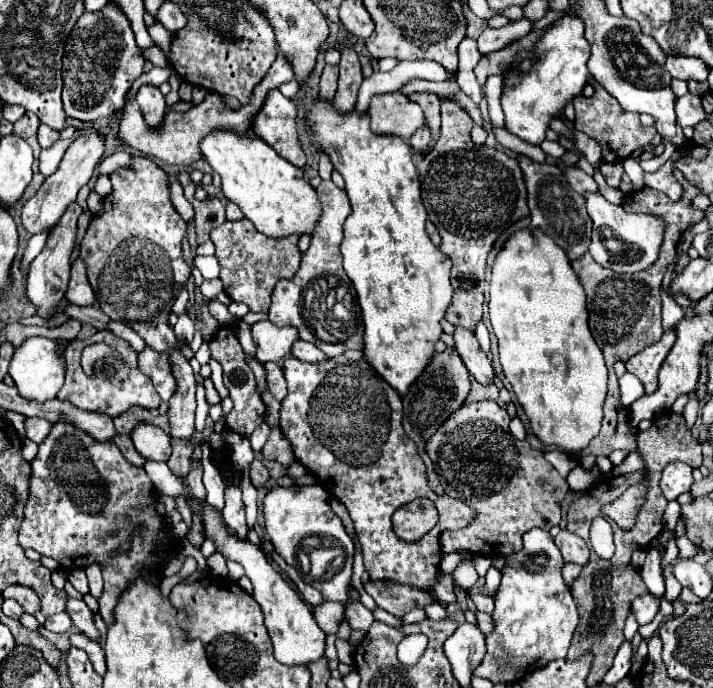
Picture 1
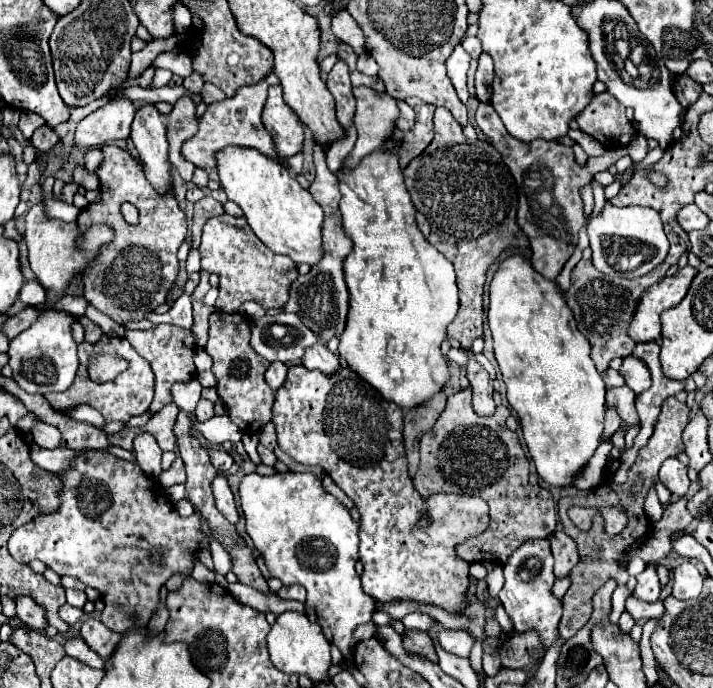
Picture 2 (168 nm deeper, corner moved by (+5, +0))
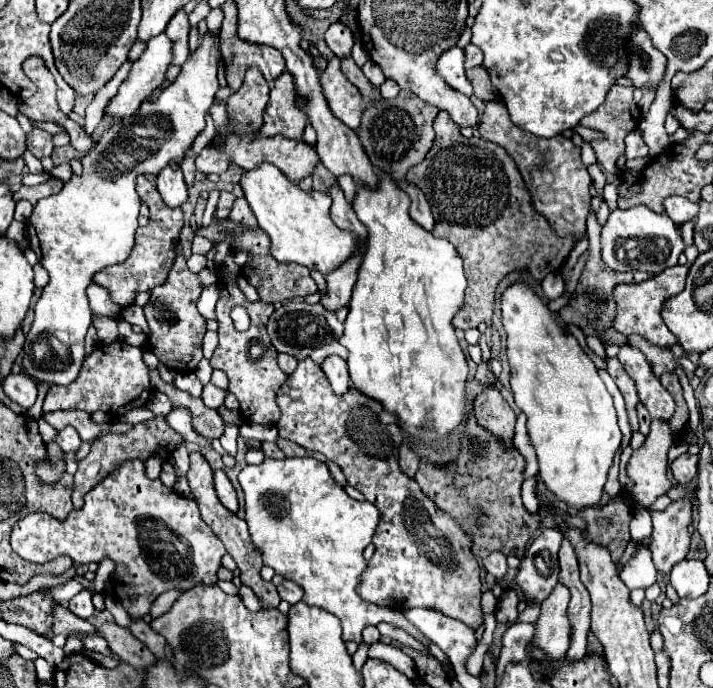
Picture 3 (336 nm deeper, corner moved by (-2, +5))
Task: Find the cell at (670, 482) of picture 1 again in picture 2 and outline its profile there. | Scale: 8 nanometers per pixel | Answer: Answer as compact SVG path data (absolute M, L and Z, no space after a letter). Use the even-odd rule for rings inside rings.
M669 458L663 462L659 470L659 480L675 496L685 496L691 484L691 480L687 478L687 466L681 464L677 458Z

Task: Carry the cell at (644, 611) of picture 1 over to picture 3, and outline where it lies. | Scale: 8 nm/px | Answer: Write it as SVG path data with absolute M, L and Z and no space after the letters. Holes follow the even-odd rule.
M692 487L682 499L672 501L666 511L650 511L654 531L650 535L650 551L654 565L660 573L668 573L678 561L688 555L690 535L688 527L692 523L692 499L696 487Z

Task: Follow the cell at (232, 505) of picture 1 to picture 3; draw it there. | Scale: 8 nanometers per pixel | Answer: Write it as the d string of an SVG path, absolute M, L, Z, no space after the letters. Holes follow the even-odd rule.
M216 469L214 471L214 489L216 489L216 495L220 499L220 503L230 509L232 513L238 511L238 499L236 499L236 491L230 483L230 479L226 477L226 473L222 469Z

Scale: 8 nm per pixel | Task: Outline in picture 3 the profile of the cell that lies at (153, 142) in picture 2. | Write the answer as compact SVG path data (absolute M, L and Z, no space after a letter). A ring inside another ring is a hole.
M170 163L160 171L160 175L156 177L156 189L168 207L180 207L188 199L188 189L176 163Z

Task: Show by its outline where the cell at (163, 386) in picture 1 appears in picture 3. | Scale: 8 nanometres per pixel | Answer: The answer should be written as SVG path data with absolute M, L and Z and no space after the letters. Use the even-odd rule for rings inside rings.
M176 241L176 261L164 285L150 291L150 301L144 305L144 317L150 327L148 347L154 355L174 371L194 371L202 359L202 337L206 333L206 319L198 313L196 303L202 293L198 275L190 273L182 253L182 243Z

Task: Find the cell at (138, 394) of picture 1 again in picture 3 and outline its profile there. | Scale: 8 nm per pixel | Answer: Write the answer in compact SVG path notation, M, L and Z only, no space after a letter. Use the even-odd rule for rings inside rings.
M116 341L108 347L98 345L92 351L92 355L84 361L72 385L66 387L52 385L44 399L44 411L82 409L86 413L104 411L110 415L122 415L136 405L144 405L150 399L150 393L152 393L152 385L148 377L148 367L142 361L142 349Z

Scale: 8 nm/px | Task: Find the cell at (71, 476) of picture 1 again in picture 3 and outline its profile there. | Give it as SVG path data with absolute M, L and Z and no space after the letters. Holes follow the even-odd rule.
M126 461L116 471L112 471L100 485L96 485L84 497L84 507L72 511L66 521L58 521L44 512L35 512L22 517L10 535L12 549L26 561L48 563L58 555L70 555L74 563L88 565L100 563L104 557L110 557L116 563L114 587L118 589L118 599L132 619L140 619L148 613L152 601L170 589L188 591L196 585L214 585L216 571L222 565L226 547L214 535L214 531L200 517L198 505L194 499L178 495L174 489L162 485L160 479L148 479L144 475L142 461Z

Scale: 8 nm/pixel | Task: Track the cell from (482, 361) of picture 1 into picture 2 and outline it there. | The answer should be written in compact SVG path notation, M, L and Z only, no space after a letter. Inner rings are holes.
M463 350L465 356L469 358L467 362L467 378L473 390L473 410L477 410L479 416L491 416L495 412L495 402L493 402L493 382L487 374L487 370L475 360L471 350Z

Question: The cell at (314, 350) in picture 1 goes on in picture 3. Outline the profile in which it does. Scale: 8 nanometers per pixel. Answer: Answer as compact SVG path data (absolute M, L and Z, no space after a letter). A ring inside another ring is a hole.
M328 357L322 363L322 371L326 373L332 389L336 395L344 395L346 389L350 387L350 375L348 375L348 367L346 361L342 361L340 357Z

